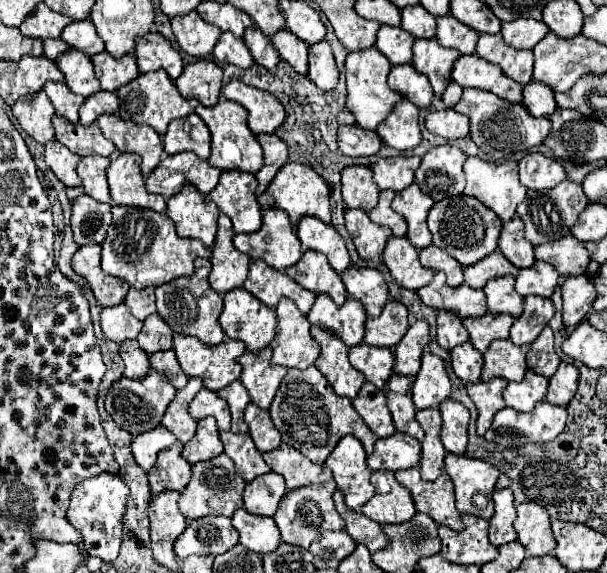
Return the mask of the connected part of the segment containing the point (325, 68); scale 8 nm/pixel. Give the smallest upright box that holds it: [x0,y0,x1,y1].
[307,40,339,90]

